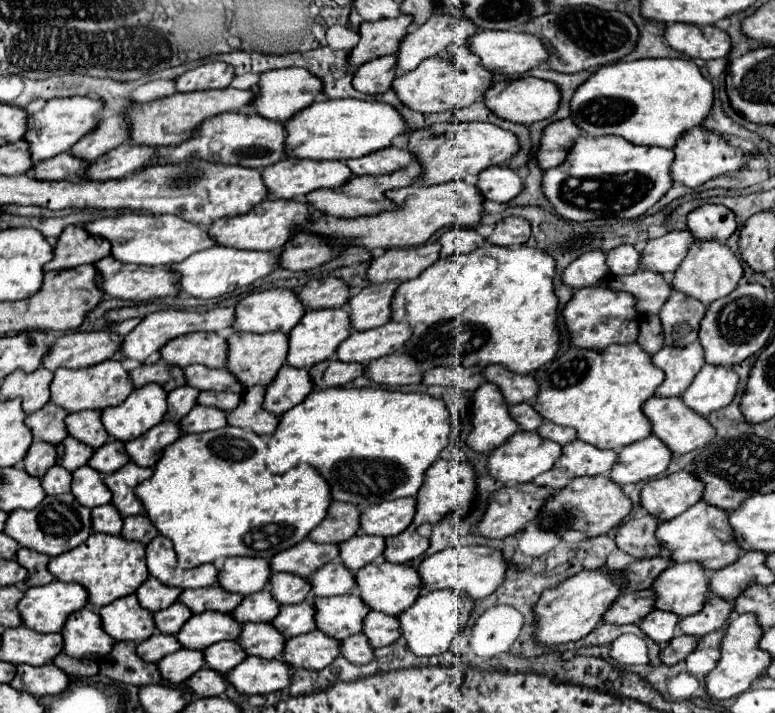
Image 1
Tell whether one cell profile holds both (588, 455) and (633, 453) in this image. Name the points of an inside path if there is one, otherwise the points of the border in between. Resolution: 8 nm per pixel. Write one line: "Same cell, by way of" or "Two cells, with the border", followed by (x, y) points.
Two cells, with the border (608, 476), (610, 470), (612, 469), (612, 466), (616, 464), (618, 452)

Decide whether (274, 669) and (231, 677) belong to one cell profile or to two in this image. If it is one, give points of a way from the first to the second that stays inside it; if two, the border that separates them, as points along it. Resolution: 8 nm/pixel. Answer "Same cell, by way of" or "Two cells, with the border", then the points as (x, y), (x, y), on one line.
Same cell, by way of (239, 673)

